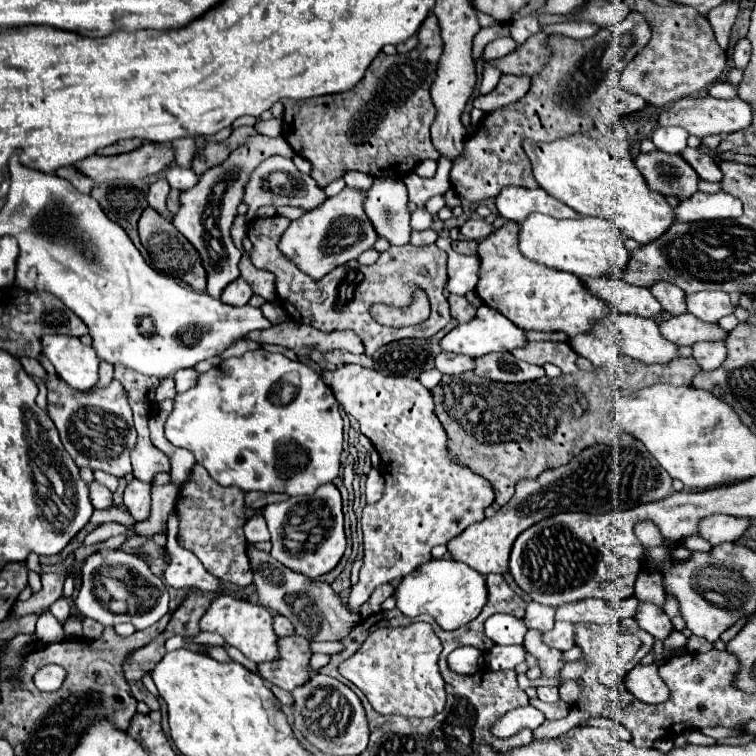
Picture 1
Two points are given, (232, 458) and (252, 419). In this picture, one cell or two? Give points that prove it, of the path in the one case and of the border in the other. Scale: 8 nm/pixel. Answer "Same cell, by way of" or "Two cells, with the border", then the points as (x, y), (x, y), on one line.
Same cell, by way of (239, 437)

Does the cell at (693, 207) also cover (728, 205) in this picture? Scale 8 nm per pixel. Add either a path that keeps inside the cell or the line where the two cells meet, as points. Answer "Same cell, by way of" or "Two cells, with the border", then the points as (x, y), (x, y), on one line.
Same cell, by way of (711, 206)

